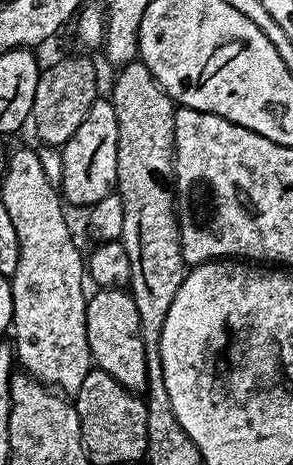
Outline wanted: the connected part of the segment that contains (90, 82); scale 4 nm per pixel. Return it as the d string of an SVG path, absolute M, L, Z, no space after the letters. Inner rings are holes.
M68 56L49 68L47 65L38 78L38 90L34 90L30 128L36 131L37 138L44 144L68 144L97 98L96 64L90 57Z

